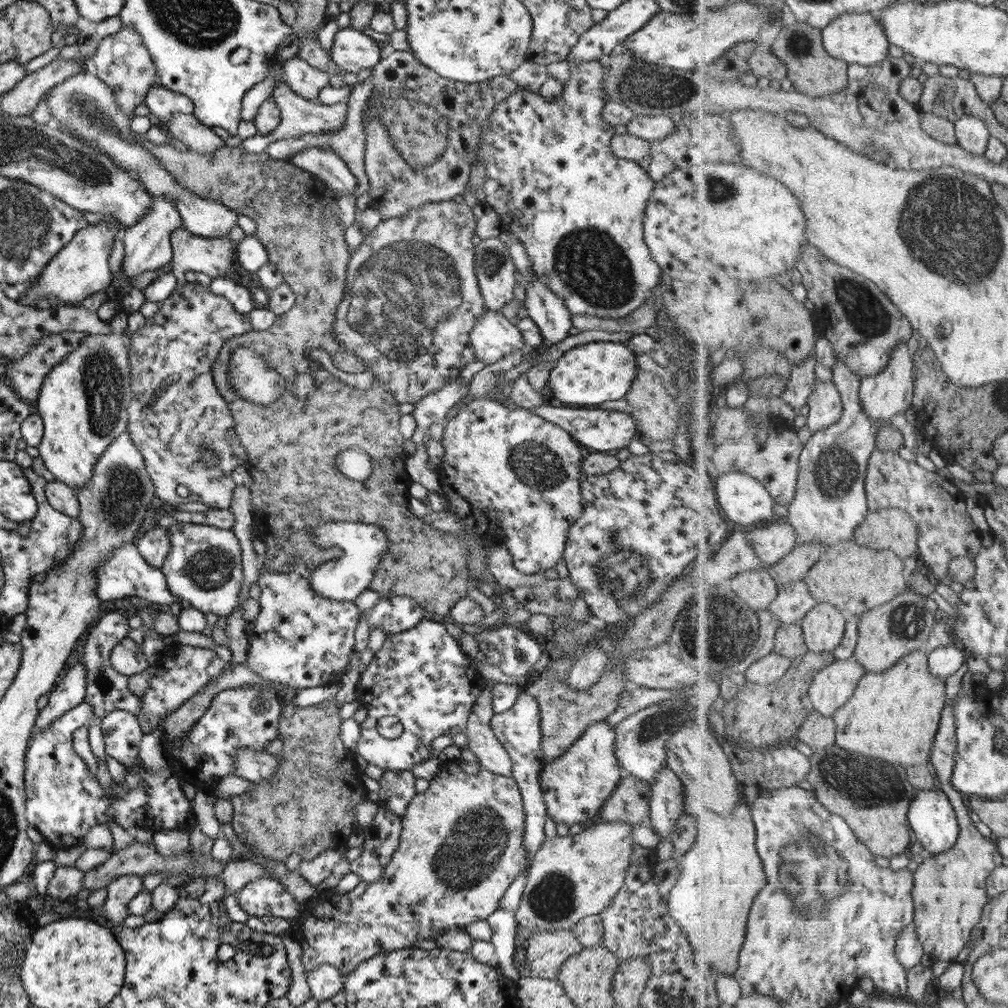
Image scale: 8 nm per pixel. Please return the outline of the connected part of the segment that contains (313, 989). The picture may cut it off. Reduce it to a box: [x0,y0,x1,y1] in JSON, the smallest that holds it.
[306,965,344,1003]

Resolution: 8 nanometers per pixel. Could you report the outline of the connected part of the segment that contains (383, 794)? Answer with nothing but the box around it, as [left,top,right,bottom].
[377,771,416,817]

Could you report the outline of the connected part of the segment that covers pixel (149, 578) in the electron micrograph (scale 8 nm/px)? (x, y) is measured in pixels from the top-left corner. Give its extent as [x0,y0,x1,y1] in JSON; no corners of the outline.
[95,543,188,609]

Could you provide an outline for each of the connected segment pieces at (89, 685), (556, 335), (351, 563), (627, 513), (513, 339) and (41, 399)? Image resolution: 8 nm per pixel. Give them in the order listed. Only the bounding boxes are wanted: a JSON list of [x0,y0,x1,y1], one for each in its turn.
[[80,612,153,734],[522,270,571,348],[307,523,388,602],[560,453,776,624],[468,309,527,365],[34,310,132,490]]

